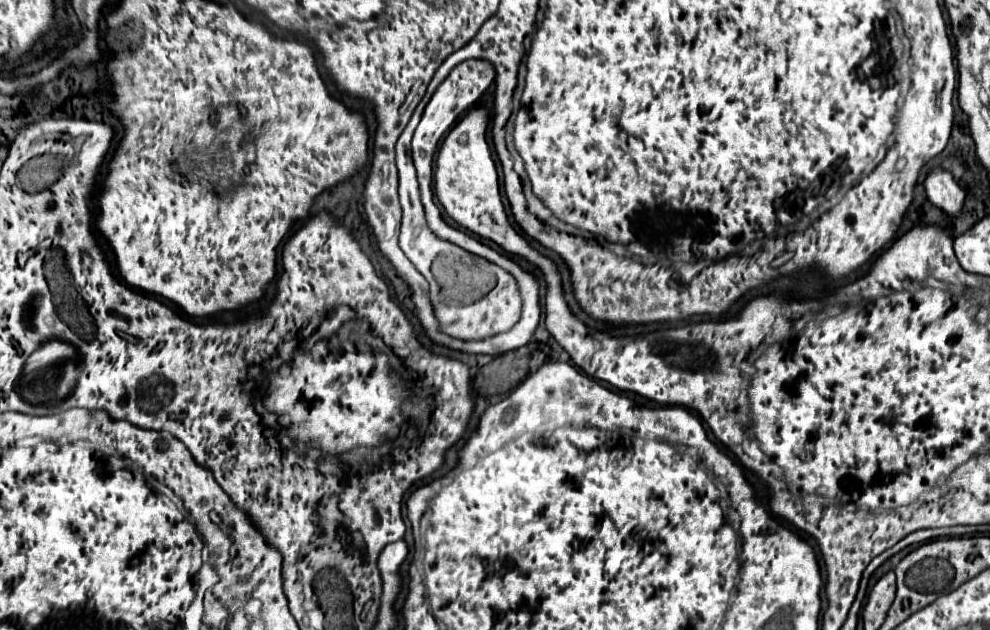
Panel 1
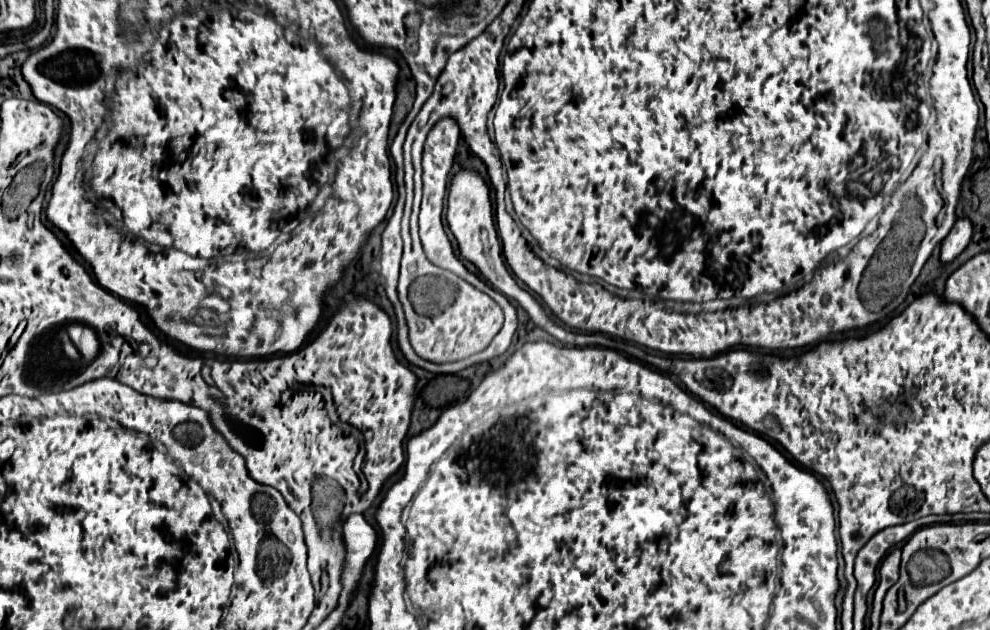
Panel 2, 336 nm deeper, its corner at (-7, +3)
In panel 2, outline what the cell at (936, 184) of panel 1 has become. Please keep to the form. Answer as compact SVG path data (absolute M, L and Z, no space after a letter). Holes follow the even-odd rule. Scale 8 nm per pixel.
M958 218L948 236L942 240L942 262L952 262L970 242L972 238L972 222L968 218Z

